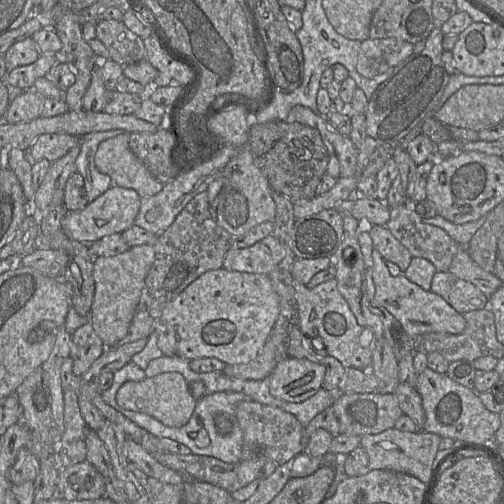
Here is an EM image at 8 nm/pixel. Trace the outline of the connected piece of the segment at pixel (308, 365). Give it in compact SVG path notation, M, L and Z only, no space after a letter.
M284 357L268 377L270 393L285 402L303 402L322 388L325 373L324 365L307 359Z

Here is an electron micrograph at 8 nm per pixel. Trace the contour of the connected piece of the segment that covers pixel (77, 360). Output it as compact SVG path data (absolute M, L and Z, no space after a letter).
M90 322L74 331L70 341L70 356L73 360L74 375L81 377L105 349L106 346Z

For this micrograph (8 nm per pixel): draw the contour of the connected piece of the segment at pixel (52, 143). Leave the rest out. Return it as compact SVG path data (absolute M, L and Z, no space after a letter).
M61 133L42 134L27 150L36 161L47 159L53 162L78 144L79 137L73 135Z

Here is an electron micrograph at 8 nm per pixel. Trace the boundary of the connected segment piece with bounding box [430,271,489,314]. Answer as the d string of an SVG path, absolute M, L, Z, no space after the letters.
M436 272L431 292L440 295L461 314L487 308L489 297L472 283L450 272Z

